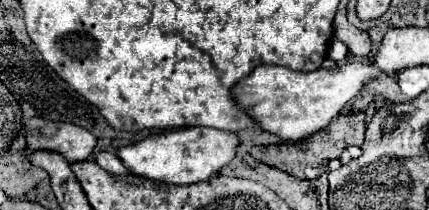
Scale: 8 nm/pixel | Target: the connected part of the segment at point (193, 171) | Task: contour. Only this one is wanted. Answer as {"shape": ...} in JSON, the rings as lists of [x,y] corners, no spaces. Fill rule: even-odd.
{"shape":[[[185,128],[185,130],[169,130],[161,134],[153,134],[137,144],[121,146],[117,150],[119,160],[129,170],[129,174],[151,178],[157,182],[169,184],[195,184],[209,180],[217,170],[229,164],[235,156],[239,140],[235,134],[217,130],[217,128]]]}

